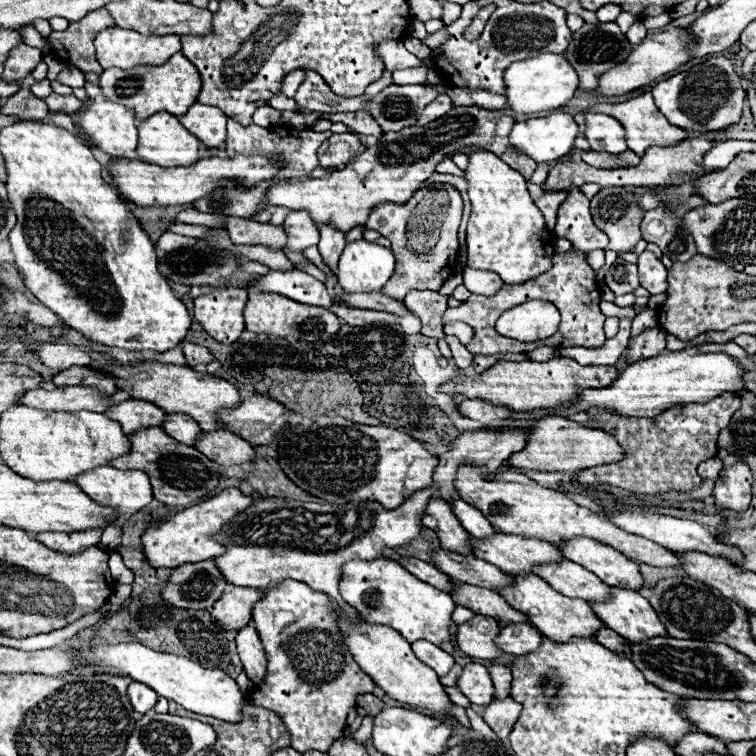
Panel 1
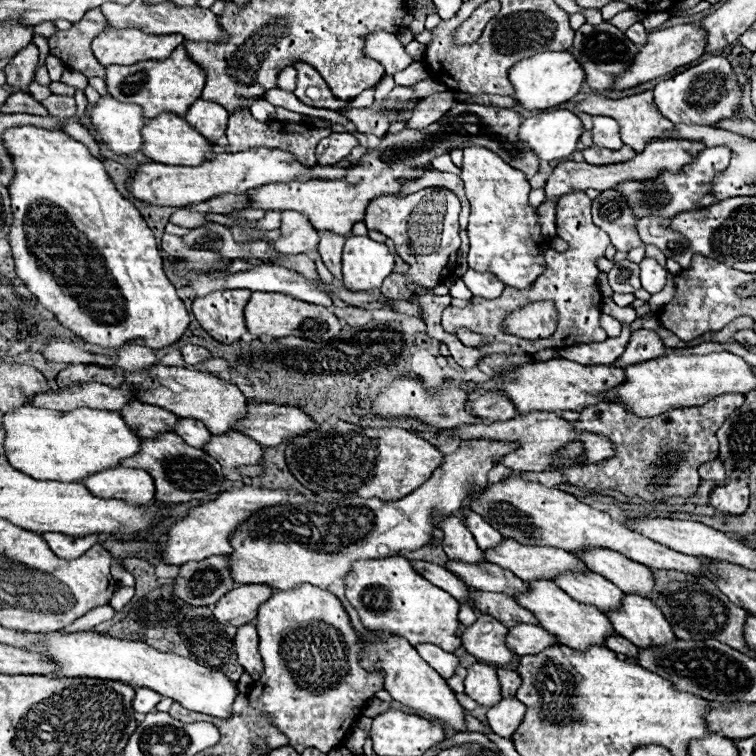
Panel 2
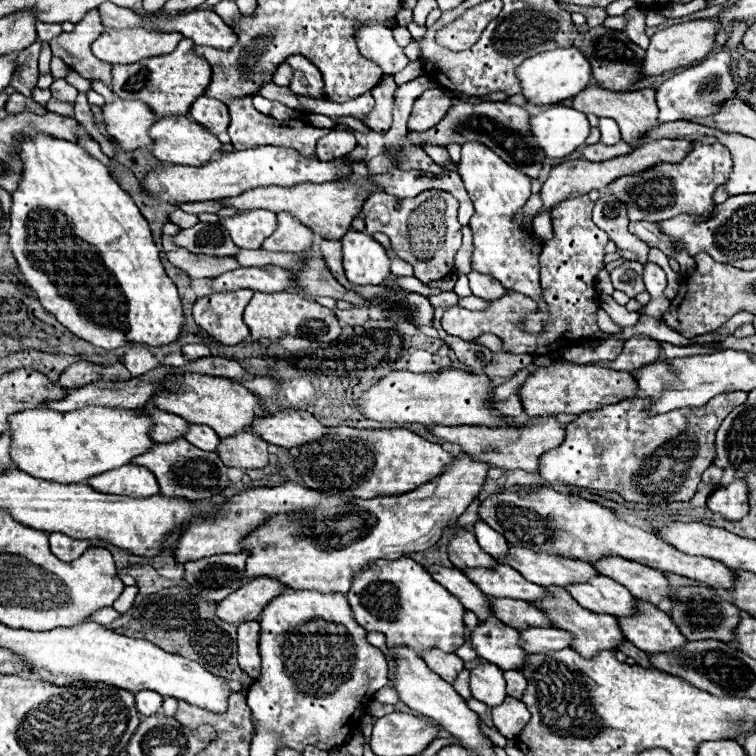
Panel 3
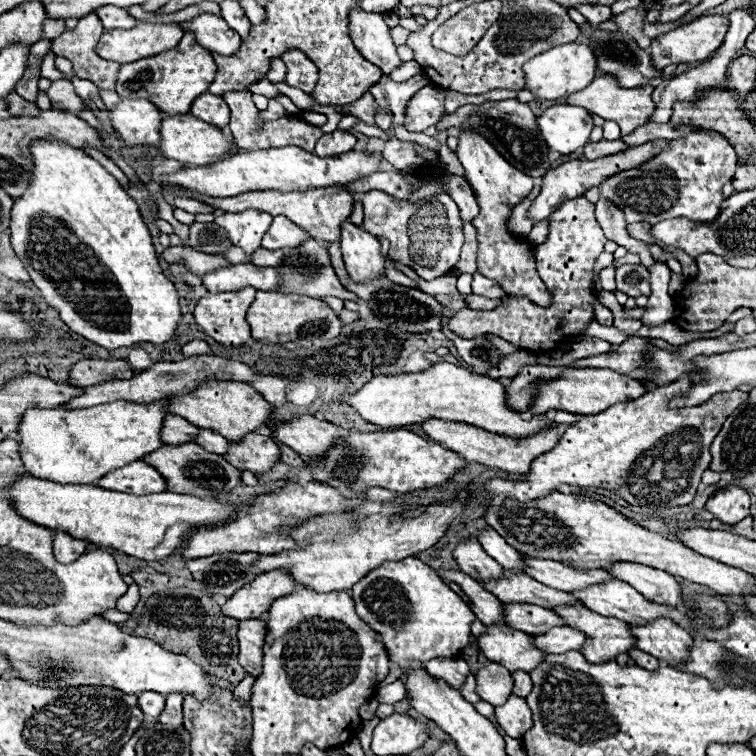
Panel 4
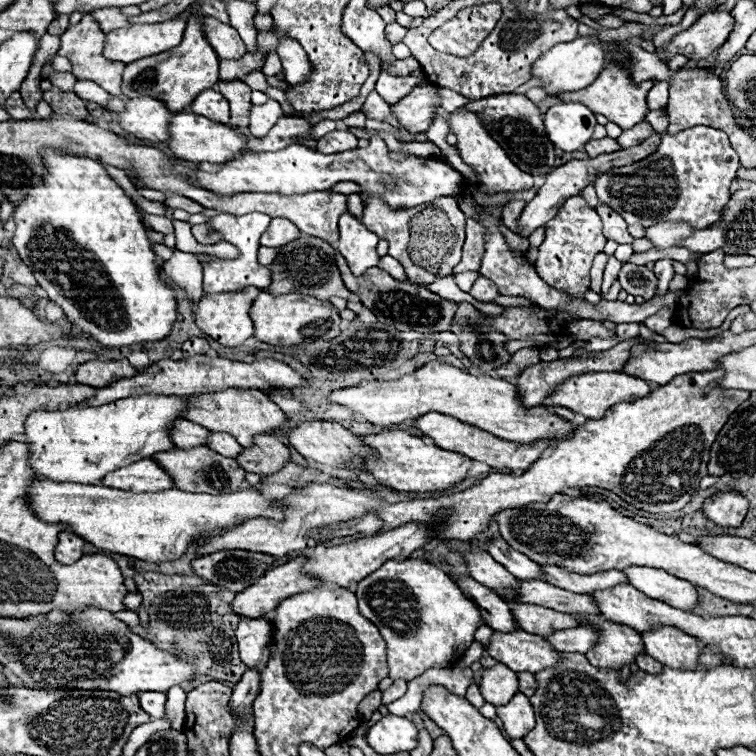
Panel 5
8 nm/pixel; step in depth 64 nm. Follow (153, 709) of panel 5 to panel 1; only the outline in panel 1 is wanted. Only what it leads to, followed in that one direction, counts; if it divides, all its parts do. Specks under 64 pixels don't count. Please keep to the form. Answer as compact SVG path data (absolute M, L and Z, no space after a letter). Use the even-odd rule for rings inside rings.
M132 682L128 686L128 696L130 696L132 708L136 712L140 712L140 714L146 714L148 710L152 710L156 706L156 702L158 702L158 694L152 688L148 688L148 686L140 684L140 682Z

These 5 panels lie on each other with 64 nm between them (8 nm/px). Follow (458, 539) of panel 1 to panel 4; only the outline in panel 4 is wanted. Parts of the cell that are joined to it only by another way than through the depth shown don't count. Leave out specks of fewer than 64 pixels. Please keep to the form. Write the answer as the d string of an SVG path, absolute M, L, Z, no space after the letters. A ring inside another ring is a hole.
M466 540L458 544L454 550L454 558L460 564L460 570L470 574L478 582L498 580L504 576L502 566L494 558L484 554L478 540Z

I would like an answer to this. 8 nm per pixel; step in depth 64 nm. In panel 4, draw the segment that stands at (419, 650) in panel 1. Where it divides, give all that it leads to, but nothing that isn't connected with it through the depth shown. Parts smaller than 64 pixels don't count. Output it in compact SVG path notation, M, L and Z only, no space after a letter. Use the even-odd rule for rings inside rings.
M434 658L426 664L426 672L432 678L444 680L450 688L460 690L466 682L466 676L470 674L468 662L462 658Z

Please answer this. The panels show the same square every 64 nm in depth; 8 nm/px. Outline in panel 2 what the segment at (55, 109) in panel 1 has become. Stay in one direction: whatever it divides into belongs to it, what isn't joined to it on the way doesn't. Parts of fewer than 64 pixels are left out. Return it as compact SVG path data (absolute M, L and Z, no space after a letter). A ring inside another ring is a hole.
M52 94L50 98L46 98L42 102L50 114L54 114L56 118L72 118L76 112L76 102L72 96L56 96Z

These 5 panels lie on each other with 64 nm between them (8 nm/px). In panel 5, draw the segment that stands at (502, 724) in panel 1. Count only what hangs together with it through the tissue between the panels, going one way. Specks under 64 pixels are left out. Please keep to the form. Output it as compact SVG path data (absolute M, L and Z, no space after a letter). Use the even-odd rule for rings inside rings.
M516 694L506 706L500 706L498 718L502 720L508 736L514 740L524 738L524 734L528 734L528 730L532 730L532 726L536 724L534 708L524 694Z

